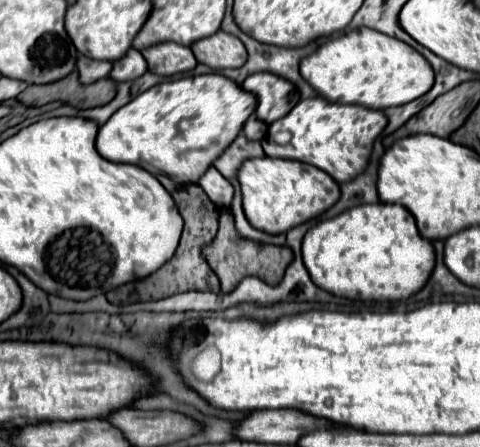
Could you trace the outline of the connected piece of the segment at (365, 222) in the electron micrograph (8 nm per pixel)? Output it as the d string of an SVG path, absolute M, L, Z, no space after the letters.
M363 204L341 212L331 220L315 224L303 238L303 264L309 270L315 286L349 300L405 300L417 294L435 266L435 250L429 240L425 240L417 226L413 214L399 204Z

